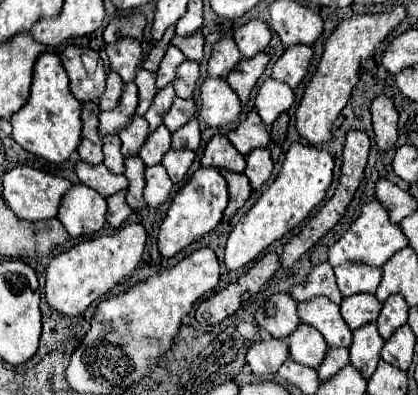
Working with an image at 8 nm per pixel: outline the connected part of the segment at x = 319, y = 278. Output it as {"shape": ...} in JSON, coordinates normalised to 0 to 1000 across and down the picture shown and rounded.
{"shape":[[[773,663],[773,668],[758,668],[734,709],[725,719],[711,719],[701,724],[696,734],[696,749],[711,759],[711,765],[725,765],[725,759],[739,759],[749,749],[782,749],[787,759],[797,759],[801,770],[816,770],[821,749],[806,729],[806,714],[801,714],[801,694],[797,694],[797,673],[787,663]]]}

